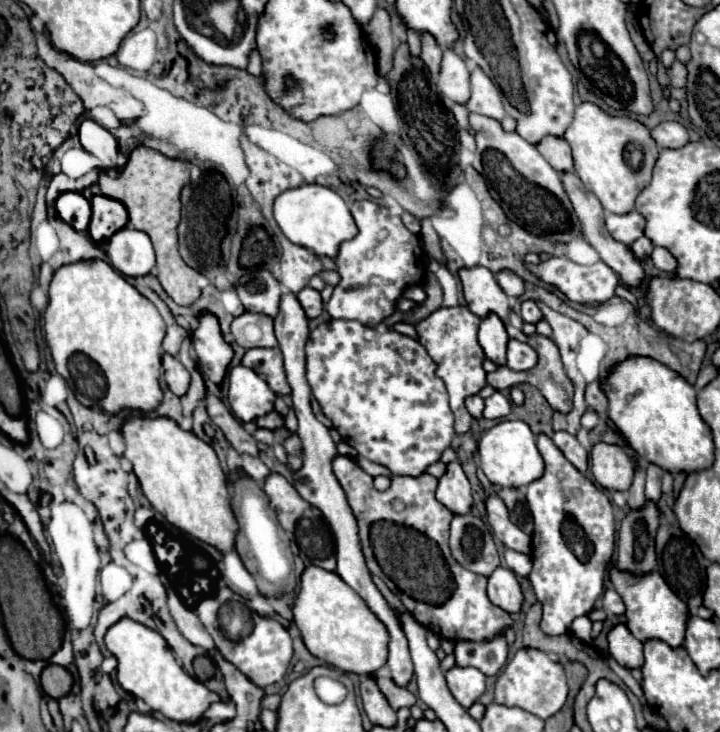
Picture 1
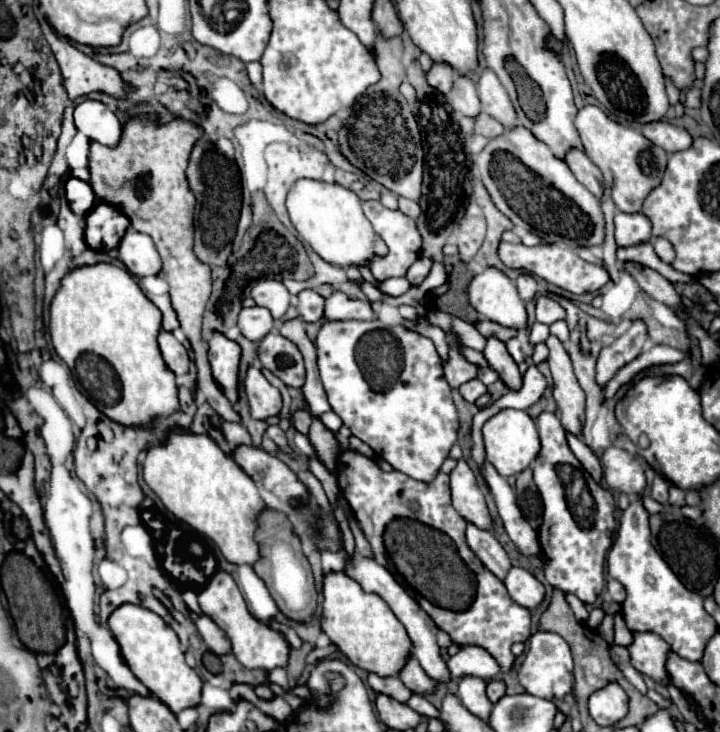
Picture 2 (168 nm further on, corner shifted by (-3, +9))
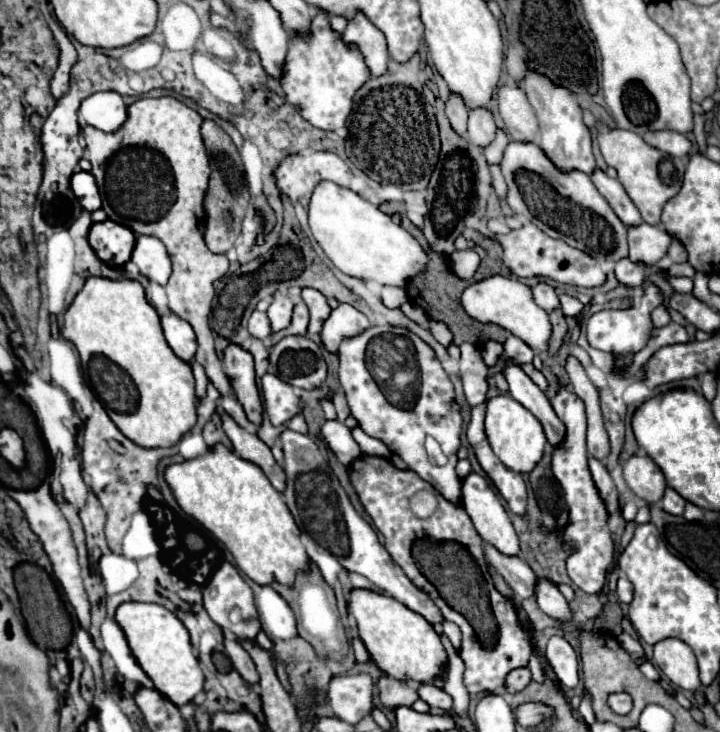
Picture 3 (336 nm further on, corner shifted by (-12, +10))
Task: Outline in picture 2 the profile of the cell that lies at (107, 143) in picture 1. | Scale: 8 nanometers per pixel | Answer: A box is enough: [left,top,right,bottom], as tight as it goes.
[75,101,123,147]

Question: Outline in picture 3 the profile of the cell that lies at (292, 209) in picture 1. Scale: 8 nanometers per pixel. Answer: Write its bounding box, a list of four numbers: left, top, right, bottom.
[308,182,426,288]

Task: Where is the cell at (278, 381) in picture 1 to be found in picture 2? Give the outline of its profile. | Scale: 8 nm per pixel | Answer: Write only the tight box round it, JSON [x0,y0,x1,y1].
[257,331,305,387]

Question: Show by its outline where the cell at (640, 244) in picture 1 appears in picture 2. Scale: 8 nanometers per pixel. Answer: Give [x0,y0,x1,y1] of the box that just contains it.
[617,241,693,283]

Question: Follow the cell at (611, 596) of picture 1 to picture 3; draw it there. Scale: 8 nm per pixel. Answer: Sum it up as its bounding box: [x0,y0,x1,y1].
[616,574,632,602]

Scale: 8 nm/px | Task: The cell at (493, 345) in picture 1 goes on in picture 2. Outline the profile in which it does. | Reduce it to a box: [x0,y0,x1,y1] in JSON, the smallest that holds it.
[483,337,521,389]

